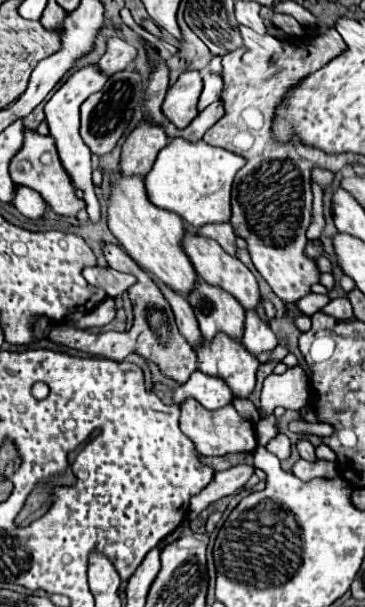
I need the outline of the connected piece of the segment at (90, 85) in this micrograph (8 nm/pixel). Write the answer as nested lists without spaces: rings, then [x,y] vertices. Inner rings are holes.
[[[90,63],[78,71],[74,71],[64,83],[62,87],[50,97],[50,101],[46,103],[44,107],[44,113],[46,113],[46,123],[50,127],[50,135],[54,137],[56,141],[56,147],[58,147],[58,153],[60,153],[60,159],[62,159],[62,165],[64,169],[68,171],[68,175],[72,177],[72,183],[76,185],[76,189],[84,189],[84,201],[88,205],[88,215],[90,215],[90,221],[92,223],[98,223],[100,221],[100,201],[94,193],[94,185],[92,185],[92,167],[90,167],[90,149],[86,147],[86,143],[82,143],[82,137],[80,137],[80,105],[84,103],[86,97],[90,97],[92,93],[100,91],[106,83],[106,75],[102,75],[102,71],[98,71],[98,65]]]

